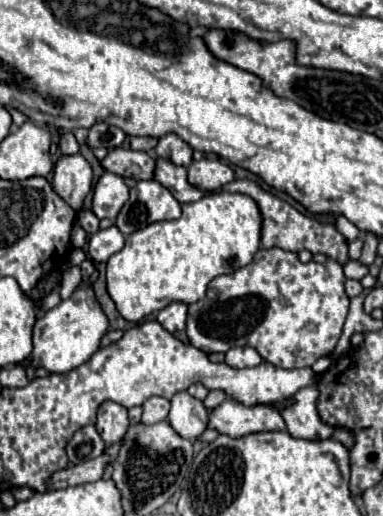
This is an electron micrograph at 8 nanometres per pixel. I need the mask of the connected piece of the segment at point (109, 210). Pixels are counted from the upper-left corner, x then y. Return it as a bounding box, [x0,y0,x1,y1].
[93,172,129,220]

